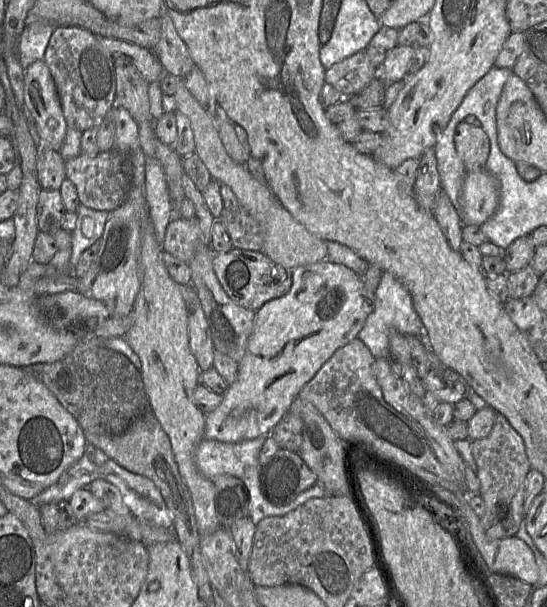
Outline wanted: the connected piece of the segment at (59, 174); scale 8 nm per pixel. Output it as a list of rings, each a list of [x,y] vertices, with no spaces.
[[[44,143],[37,148],[37,178],[42,189],[58,190],[66,179],[65,160]]]

